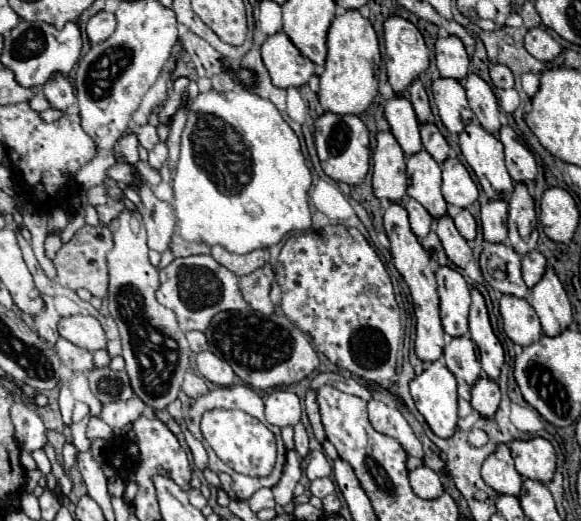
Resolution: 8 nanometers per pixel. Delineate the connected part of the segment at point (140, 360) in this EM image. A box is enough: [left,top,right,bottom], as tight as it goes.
[107,200,189,412]

